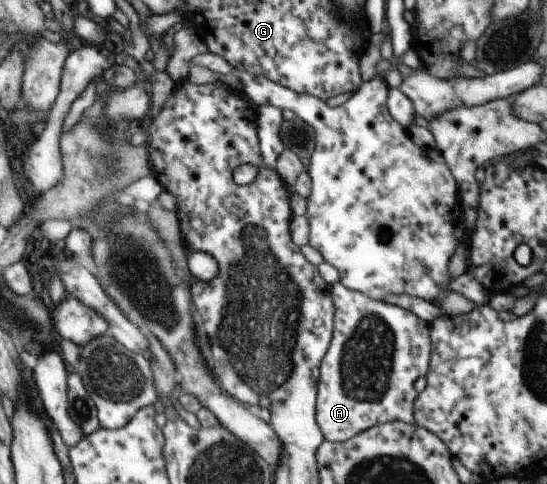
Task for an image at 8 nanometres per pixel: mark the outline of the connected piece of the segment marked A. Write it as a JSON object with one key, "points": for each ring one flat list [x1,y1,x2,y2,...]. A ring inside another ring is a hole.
{"points":[[335,282,330,297,336,307,333,314,332,338,328,350,319,366,319,384,316,386,316,422,324,440,343,442,359,432,377,424,403,422,416,424,413,420,413,382,427,372,431,360,431,331,424,319,417,318,412,311,349,289]]}

